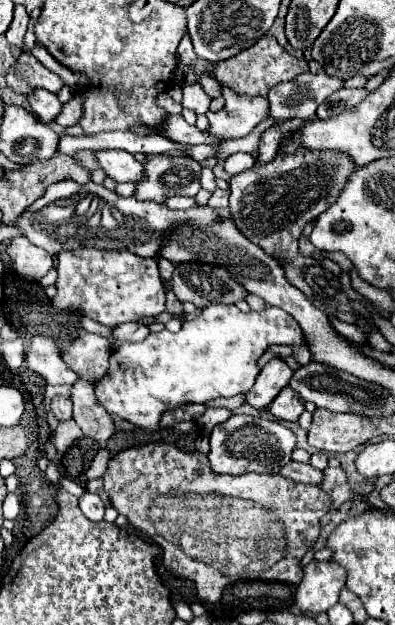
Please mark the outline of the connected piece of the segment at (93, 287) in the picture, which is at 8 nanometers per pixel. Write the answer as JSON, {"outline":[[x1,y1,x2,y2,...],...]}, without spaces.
{"outline":[[79,246,75,250,59,252,55,288,57,294,51,298,51,304,63,312,79,312,103,326,119,326,123,322,139,322,143,318,155,318,165,312,165,286,159,276,157,258,141,258,129,250,101,250,91,246]]}

